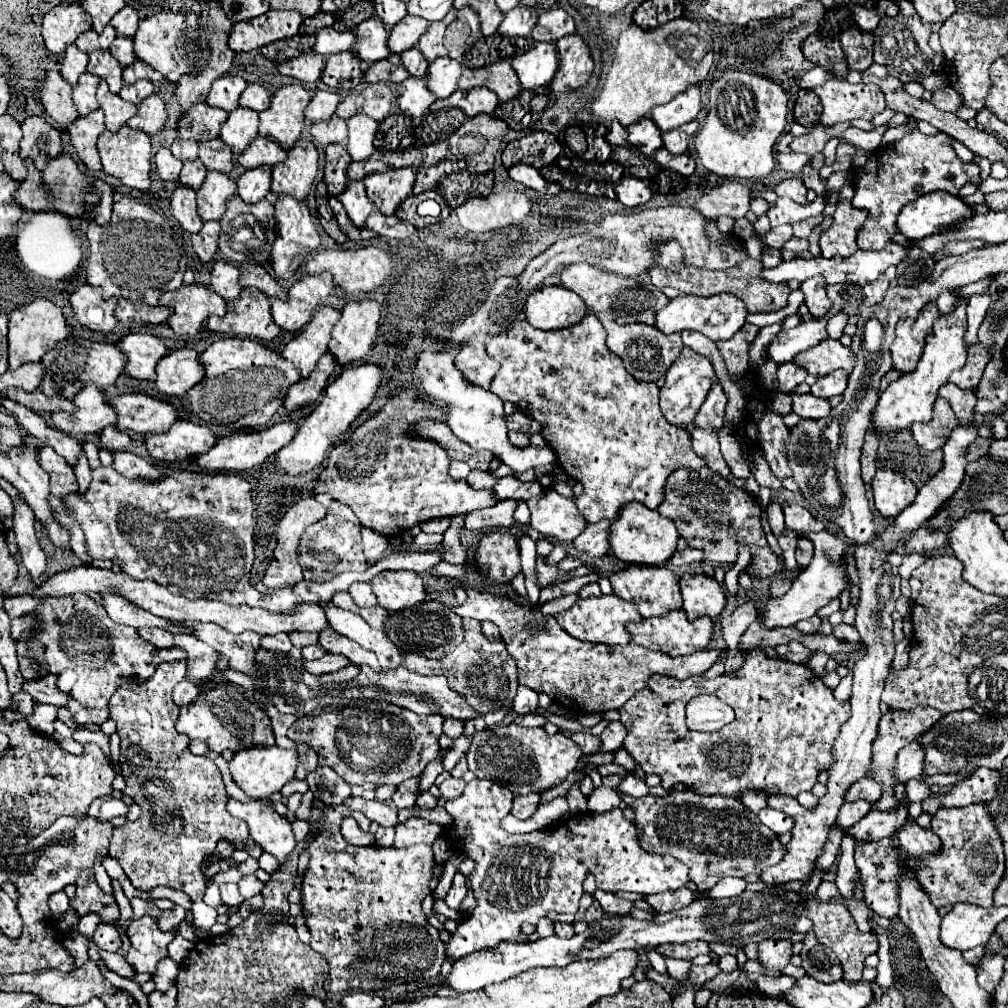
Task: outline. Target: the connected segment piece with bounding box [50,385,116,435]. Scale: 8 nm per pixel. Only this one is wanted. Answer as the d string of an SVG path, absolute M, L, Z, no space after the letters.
M86 385L72 399L76 405L74 413L54 413L52 427L62 429L70 435L88 435L100 433L102 427L116 423L116 411L106 403L104 393L94 385Z

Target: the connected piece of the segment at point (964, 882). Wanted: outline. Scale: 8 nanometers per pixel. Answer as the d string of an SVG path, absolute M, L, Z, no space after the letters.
M970 805L970 807L956 807L956 809L954 809L954 807L952 807L952 809L942 807L942 809L932 817L932 831L940 837L940 841L942 841L942 851L940 851L938 855L932 855L930 861L916 861L916 859L912 859L912 861L914 861L916 867L918 867L920 885L926 887L926 893L930 895L930 899L934 901L934 905L936 905L936 907L942 907L942 905L954 905L954 903L960 901L960 903L972 903L972 905L978 905L978 907L990 907L990 905L992 905L994 889L996 889L998 883L1002 881L1002 873L1004 873L1004 851L1002 851L1002 837L998 835L998 829L996 829L996 825L994 825L990 813L986 811L986 807L984 807L984 805Z

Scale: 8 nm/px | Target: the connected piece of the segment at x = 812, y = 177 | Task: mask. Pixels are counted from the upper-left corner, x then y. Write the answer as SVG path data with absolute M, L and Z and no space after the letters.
M810 163L802 169L802 181L804 181L804 185L808 189L814 189L816 195L824 195L826 193L826 179L822 179L818 169L812 169Z

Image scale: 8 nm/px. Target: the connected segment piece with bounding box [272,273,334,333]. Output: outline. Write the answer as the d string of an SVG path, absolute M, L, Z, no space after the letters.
M330 273L306 275L292 285L288 299L272 299L272 317L284 331L300 331L314 315L314 311L330 297L334 281Z

